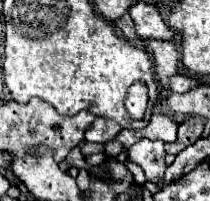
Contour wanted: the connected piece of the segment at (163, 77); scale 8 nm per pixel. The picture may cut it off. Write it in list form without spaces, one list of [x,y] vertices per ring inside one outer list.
[[[143,40],[145,42],[145,50],[153,56],[153,64],[155,64],[155,76],[157,82],[167,88],[167,82],[173,74],[177,74],[177,62],[179,62],[179,52],[177,46],[173,42],[165,42],[165,40]]]

